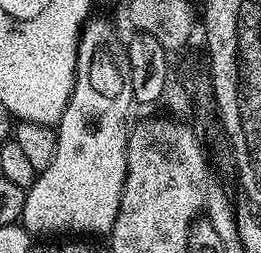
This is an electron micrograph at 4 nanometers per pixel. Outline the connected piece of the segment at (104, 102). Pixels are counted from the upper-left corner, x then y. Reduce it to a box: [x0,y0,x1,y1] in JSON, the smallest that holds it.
[22,18,134,237]

